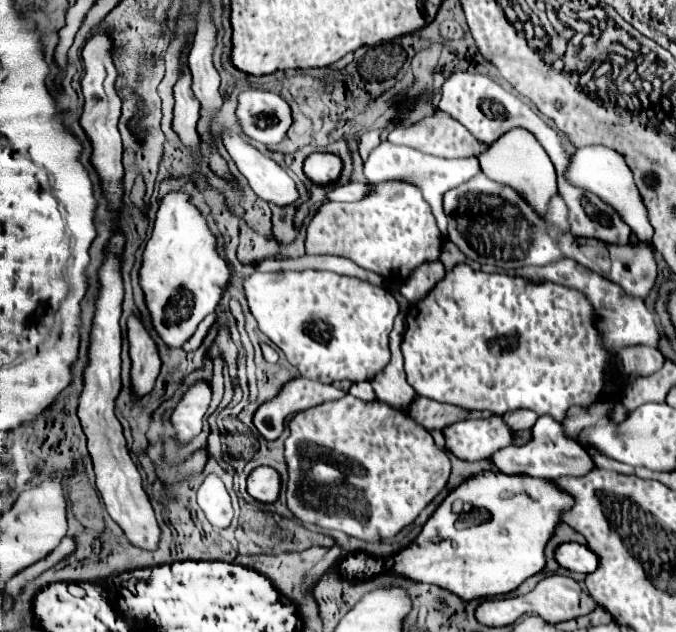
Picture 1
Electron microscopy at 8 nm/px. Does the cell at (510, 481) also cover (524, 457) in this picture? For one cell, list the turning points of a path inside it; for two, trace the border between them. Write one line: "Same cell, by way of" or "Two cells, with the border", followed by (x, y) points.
Two cells, with the border (498, 470), (508, 474), (527, 474), (531, 477), (556, 480)

